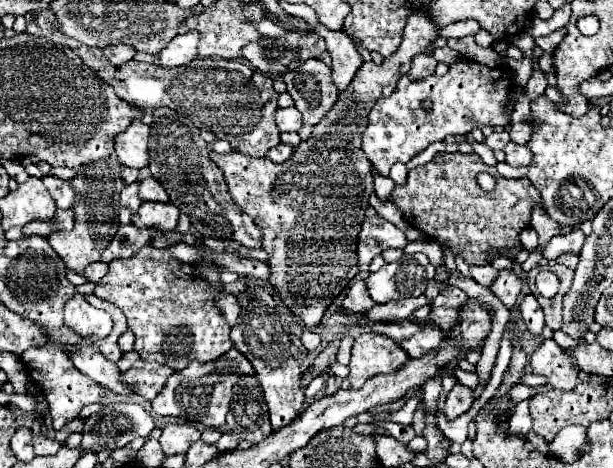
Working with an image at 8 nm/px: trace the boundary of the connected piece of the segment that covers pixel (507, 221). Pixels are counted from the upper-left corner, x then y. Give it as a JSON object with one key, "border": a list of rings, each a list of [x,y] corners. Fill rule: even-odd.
{"border":[[[440,153],[428,165],[408,171],[408,183],[396,187],[390,201],[398,205],[404,221],[420,229],[424,237],[436,241],[442,249],[460,255],[468,265],[490,265],[490,253],[522,249],[520,233],[530,227],[530,215],[536,205],[542,205],[540,191],[526,179],[506,179],[494,167],[486,167],[476,153]],[[478,173],[490,173],[496,179],[496,189],[486,193],[476,183]]]}

